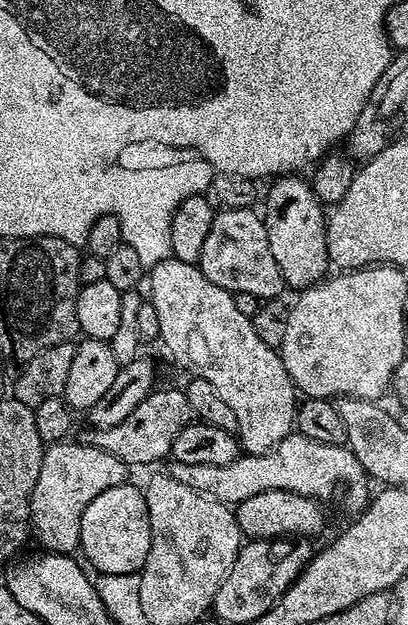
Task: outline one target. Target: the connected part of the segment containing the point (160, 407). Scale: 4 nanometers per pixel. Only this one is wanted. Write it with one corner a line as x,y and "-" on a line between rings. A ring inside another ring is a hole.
187,394
180,398
180,403
147,403
142,401
122,425
114,425
101,431
88,429
82,435
83,442
91,443
93,447
102,449
106,453
114,453
122,462
133,468
140,467
143,463
156,463
159,459
167,460
172,453
172,446
188,423
193,422
192,406
-
136,466
136,467
135,467

